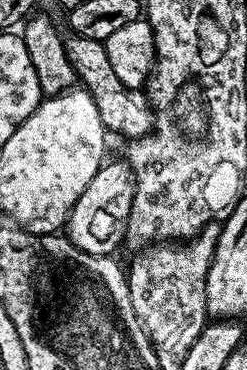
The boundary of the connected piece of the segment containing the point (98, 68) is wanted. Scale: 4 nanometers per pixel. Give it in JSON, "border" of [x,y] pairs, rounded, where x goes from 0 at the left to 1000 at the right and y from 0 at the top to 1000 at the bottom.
{"border":[[[279,92],[263,97],[263,132],[316,219],[356,243],[368,265],[385,265],[385,286],[401,286],[401,319],[445,359],[478,357],[482,365],[510,368],[510,381],[534,384],[623,354],[619,289],[603,284],[591,251],[482,222],[482,208],[466,203],[466,189],[433,159],[433,135],[413,111]]]}

